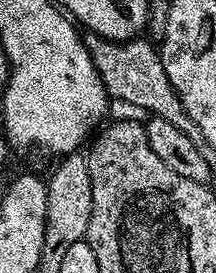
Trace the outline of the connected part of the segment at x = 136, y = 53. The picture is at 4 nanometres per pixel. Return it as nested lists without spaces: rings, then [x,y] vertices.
[[[90,35],[87,47],[89,57],[93,59],[97,73],[101,75],[101,81],[105,84],[105,90],[110,97],[133,102],[135,105],[141,106],[149,116],[167,118],[167,122],[171,122],[171,126],[179,126],[179,130],[183,130],[183,134],[192,138],[196,137],[198,135],[197,127],[185,112],[178,89],[163,66],[160,51],[154,45],[152,48],[148,42],[150,43],[145,38],[118,42],[105,40],[102,36]]]

